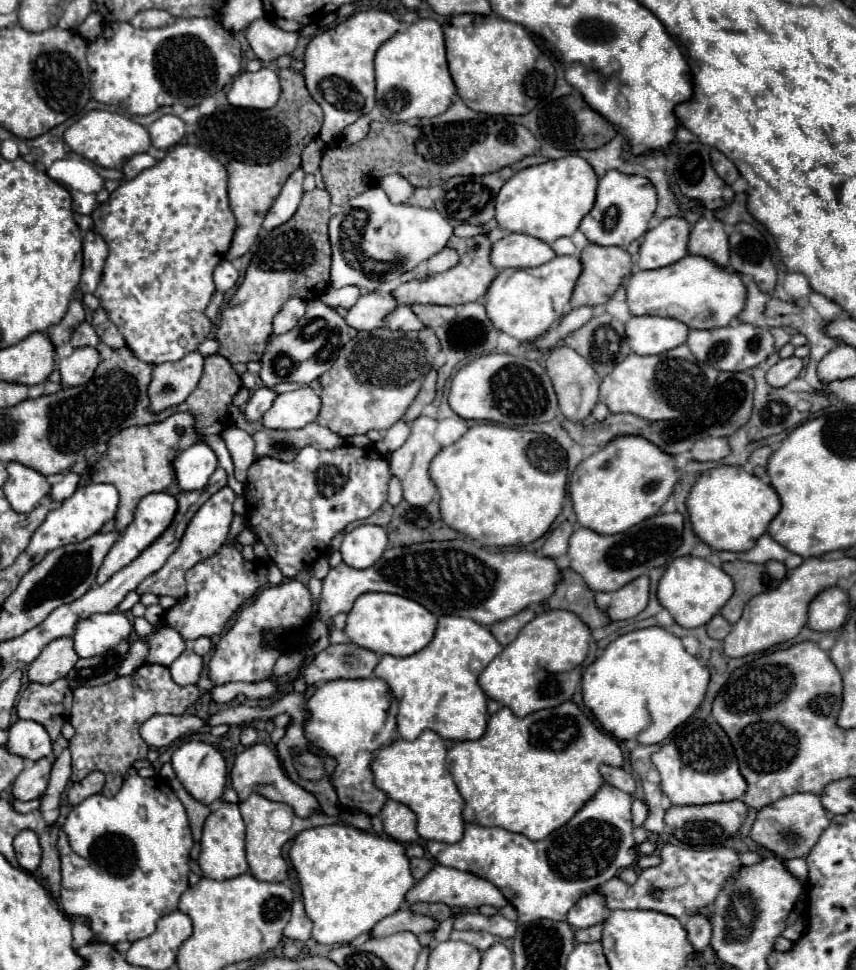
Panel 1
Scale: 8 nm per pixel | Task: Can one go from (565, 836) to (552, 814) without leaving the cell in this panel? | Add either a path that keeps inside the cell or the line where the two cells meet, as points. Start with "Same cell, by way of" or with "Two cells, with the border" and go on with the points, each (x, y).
Two cells, with the border (499, 827), (512, 833), (525, 835), (530, 841), (541, 841), (548, 837), (548, 835), (551, 835), (556, 829), (566, 825), (600, 791), (600, 787)

